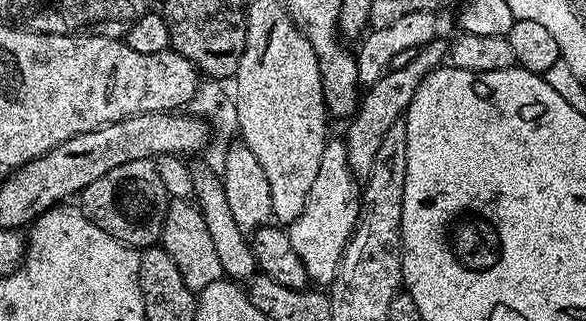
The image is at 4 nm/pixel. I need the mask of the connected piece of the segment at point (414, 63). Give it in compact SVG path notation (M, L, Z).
M442 37L433 39L418 48L411 59L391 66L390 70L380 77L380 81L371 83L365 88L357 111L349 116L347 123L350 124L346 127L346 135L344 134L348 165L355 180L365 181L372 169L372 161L376 157L376 152L380 150L380 144L383 143L384 136L388 134L388 128L396 125L396 121L405 116L420 81L424 77L428 77L430 71L435 71L437 67L443 66L447 59L447 40Z

